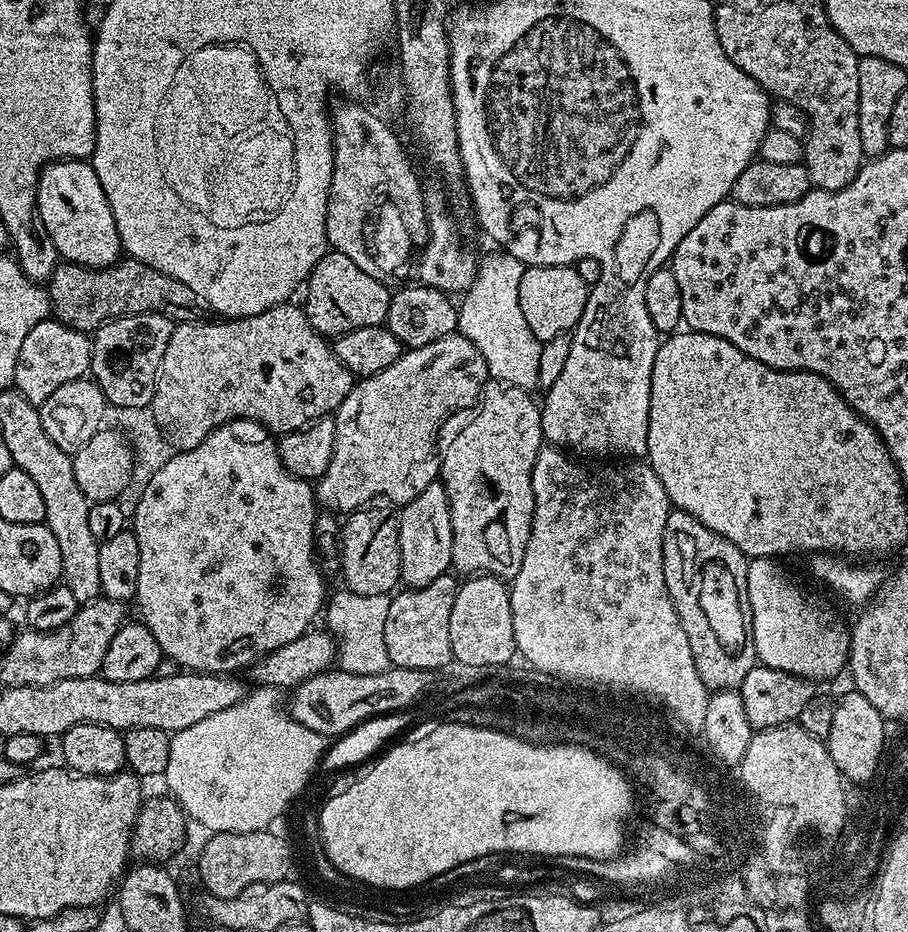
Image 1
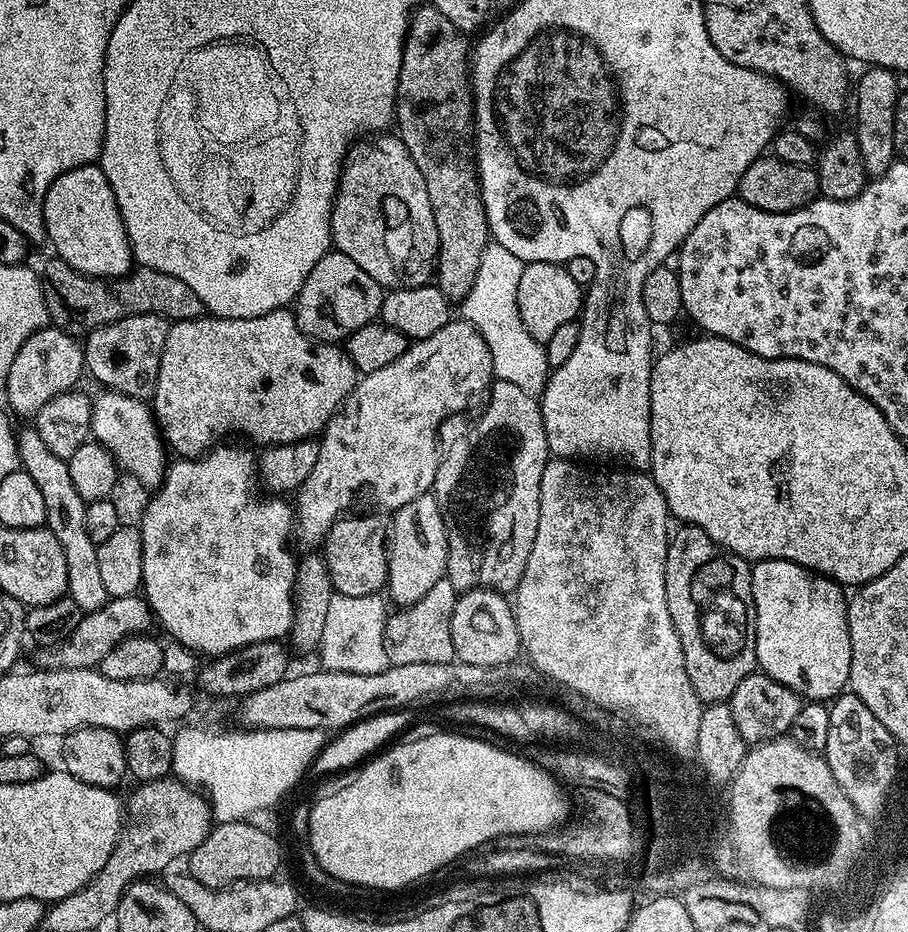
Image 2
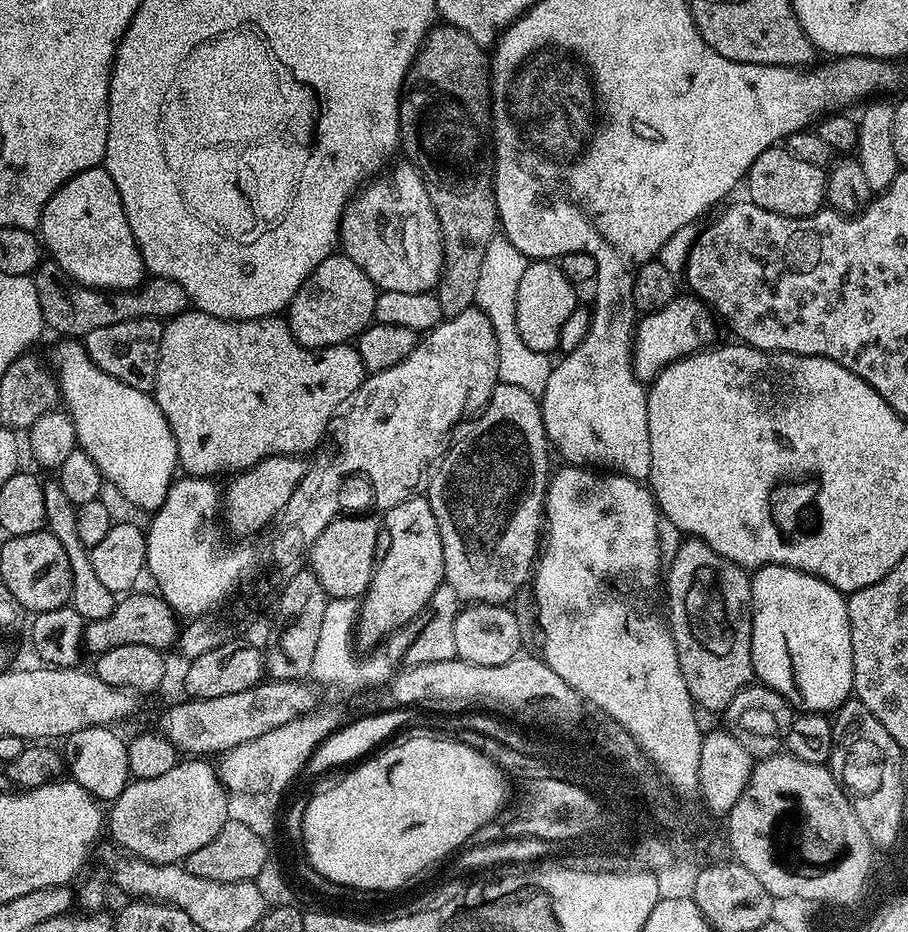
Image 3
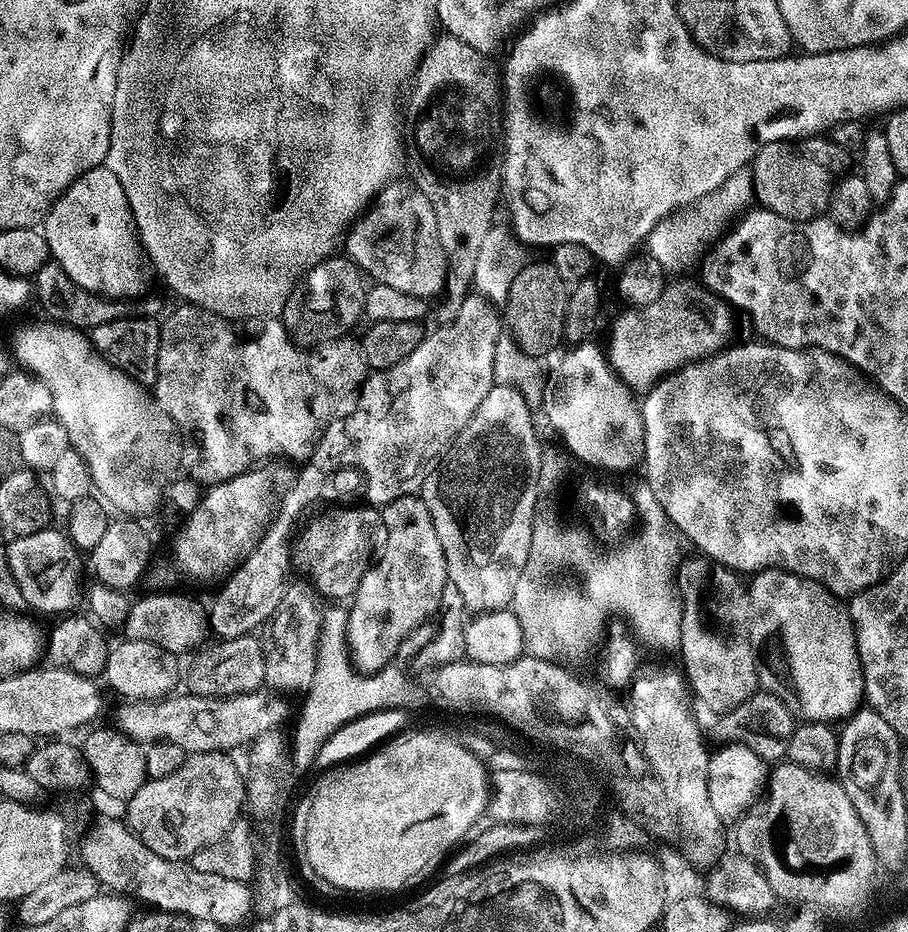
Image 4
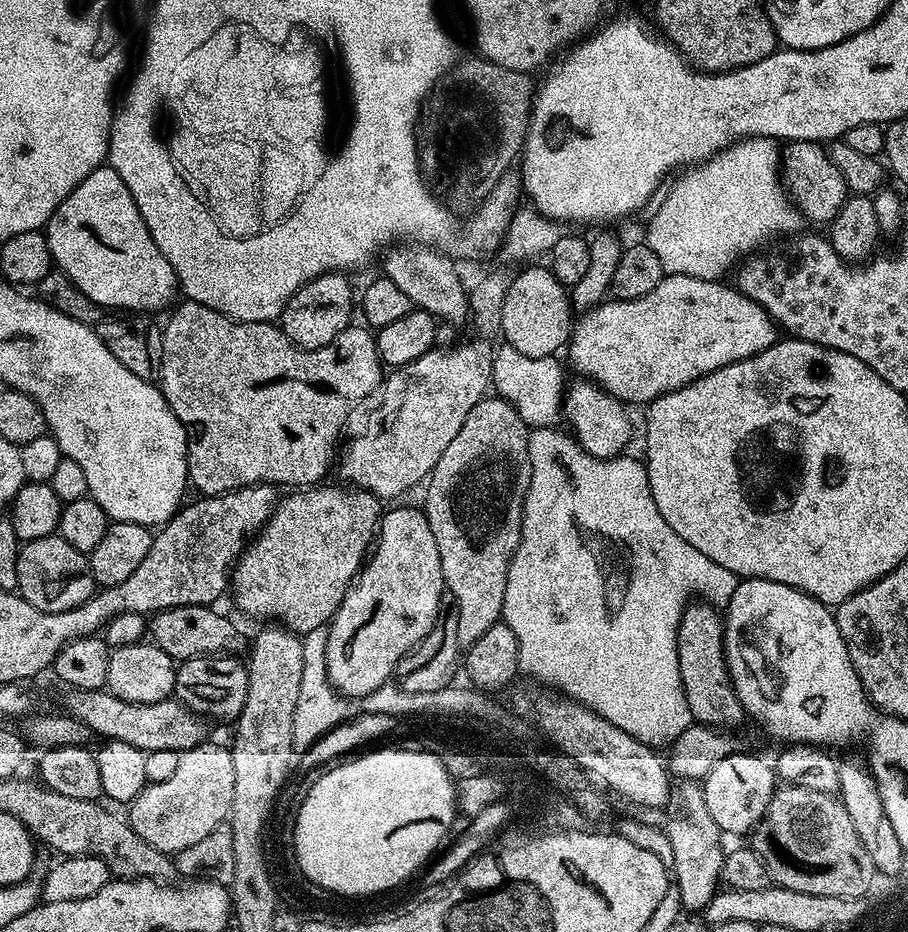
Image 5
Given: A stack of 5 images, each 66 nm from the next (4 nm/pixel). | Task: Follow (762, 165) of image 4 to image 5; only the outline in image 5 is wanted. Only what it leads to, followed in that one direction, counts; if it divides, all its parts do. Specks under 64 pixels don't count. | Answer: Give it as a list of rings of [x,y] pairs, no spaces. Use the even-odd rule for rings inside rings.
[[[794,140],[785,143],[780,157],[782,183],[796,209],[805,221],[831,225],[832,219],[842,210],[850,193],[838,166],[832,161],[829,149],[814,140]]]

